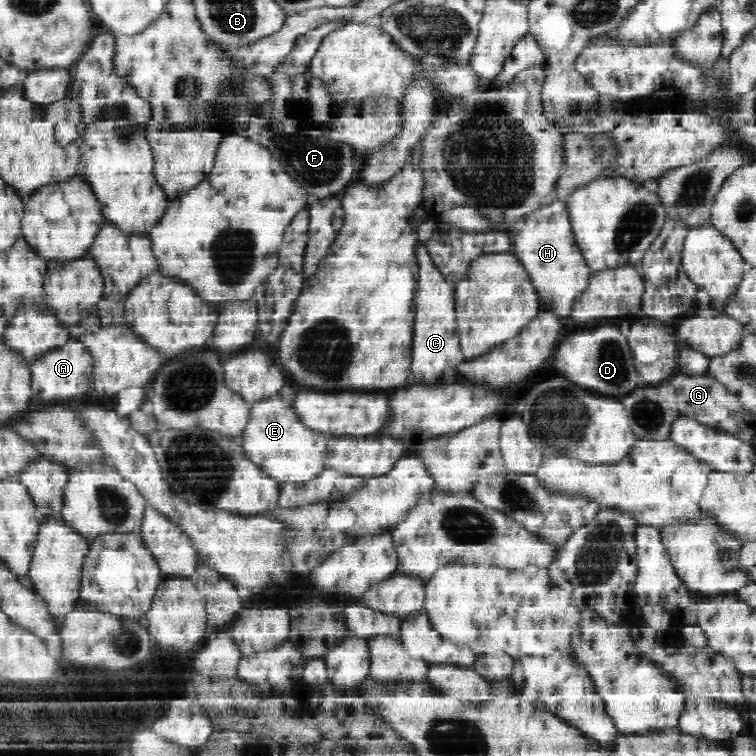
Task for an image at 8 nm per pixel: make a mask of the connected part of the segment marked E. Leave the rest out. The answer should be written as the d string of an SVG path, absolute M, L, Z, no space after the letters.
M272 394L252 403L248 422L246 422L246 426L244 426L244 430L240 434L240 441L248 458L258 463L258 466L261 466L266 474L269 474L280 483L288 482L288 480L306 482L306 480L318 476L326 466L329 434L321 430L314 430L301 420L296 407L294 407L293 398L282 396L282 394Z

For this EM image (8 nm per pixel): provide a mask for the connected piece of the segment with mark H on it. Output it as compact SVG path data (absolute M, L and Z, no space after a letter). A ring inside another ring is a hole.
M557 198L550 204L539 206L522 222L524 224L519 225L522 230L514 236L512 253L520 259L537 294L551 306L551 310L561 317L570 316L595 272L577 243L566 199Z

